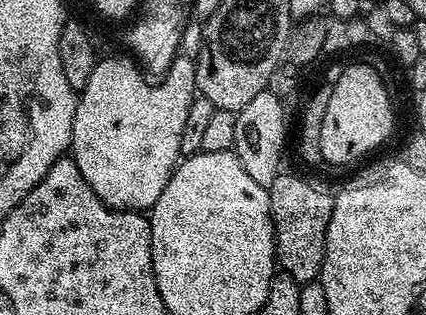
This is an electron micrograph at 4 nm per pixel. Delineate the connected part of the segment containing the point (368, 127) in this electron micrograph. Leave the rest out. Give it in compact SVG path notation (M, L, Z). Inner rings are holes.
M346 63L338 81L331 85L331 98L327 101L324 111L320 145L322 158L326 165L353 164L373 152L393 132L393 104L389 101L389 92L385 89L385 80L369 64Z

